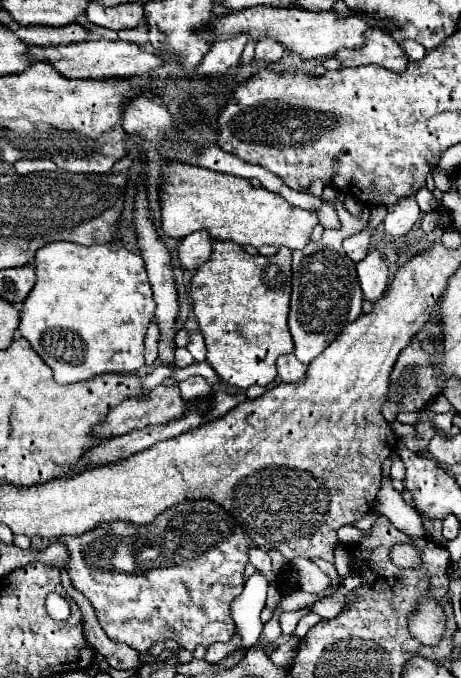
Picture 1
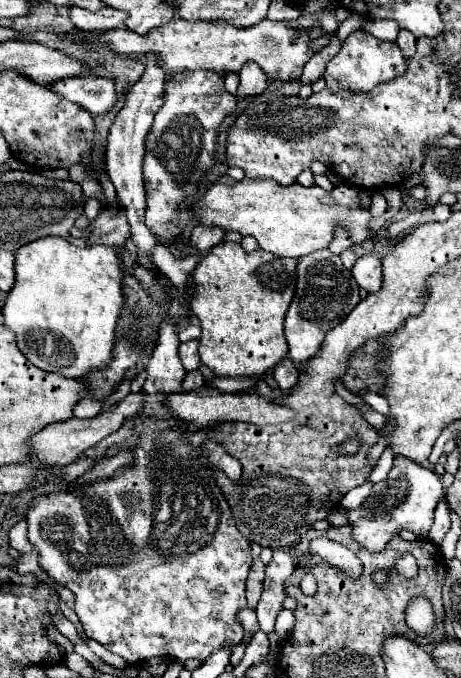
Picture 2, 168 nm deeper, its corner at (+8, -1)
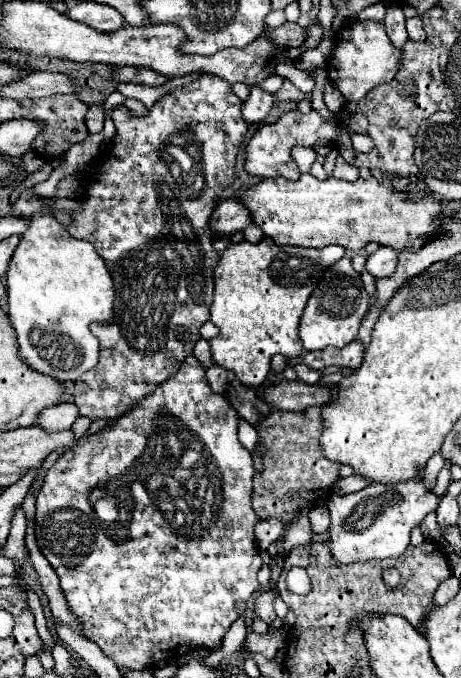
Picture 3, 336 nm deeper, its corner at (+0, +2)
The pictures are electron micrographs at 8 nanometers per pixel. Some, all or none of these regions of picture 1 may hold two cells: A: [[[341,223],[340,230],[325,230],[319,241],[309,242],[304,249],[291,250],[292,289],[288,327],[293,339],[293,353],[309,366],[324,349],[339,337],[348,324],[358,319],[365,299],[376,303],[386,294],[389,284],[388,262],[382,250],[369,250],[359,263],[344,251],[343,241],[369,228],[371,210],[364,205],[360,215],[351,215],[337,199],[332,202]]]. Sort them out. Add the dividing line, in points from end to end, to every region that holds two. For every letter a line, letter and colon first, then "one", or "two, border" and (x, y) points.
A: two, border (356, 263), (356, 275), (364, 299)

